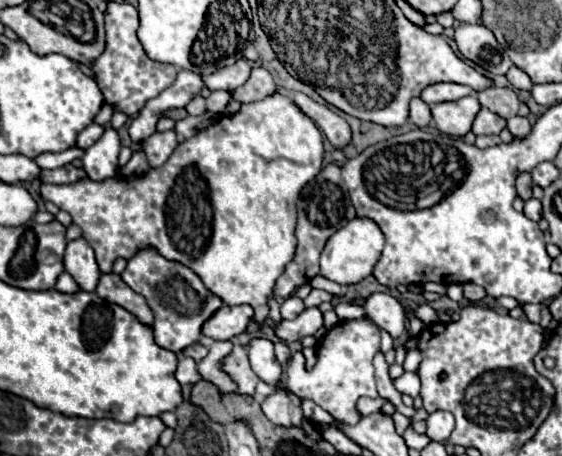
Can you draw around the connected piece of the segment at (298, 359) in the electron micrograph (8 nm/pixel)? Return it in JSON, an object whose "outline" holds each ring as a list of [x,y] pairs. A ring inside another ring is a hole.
{"outline":[[[369,316],[359,320],[347,320],[333,326],[317,344],[317,364],[313,370],[305,370],[305,358],[301,352],[293,354],[287,366],[287,388],[299,398],[311,398],[333,418],[343,422],[355,422],[361,416],[355,410],[355,402],[361,396],[377,398],[373,356],[379,352],[381,330]]]}

